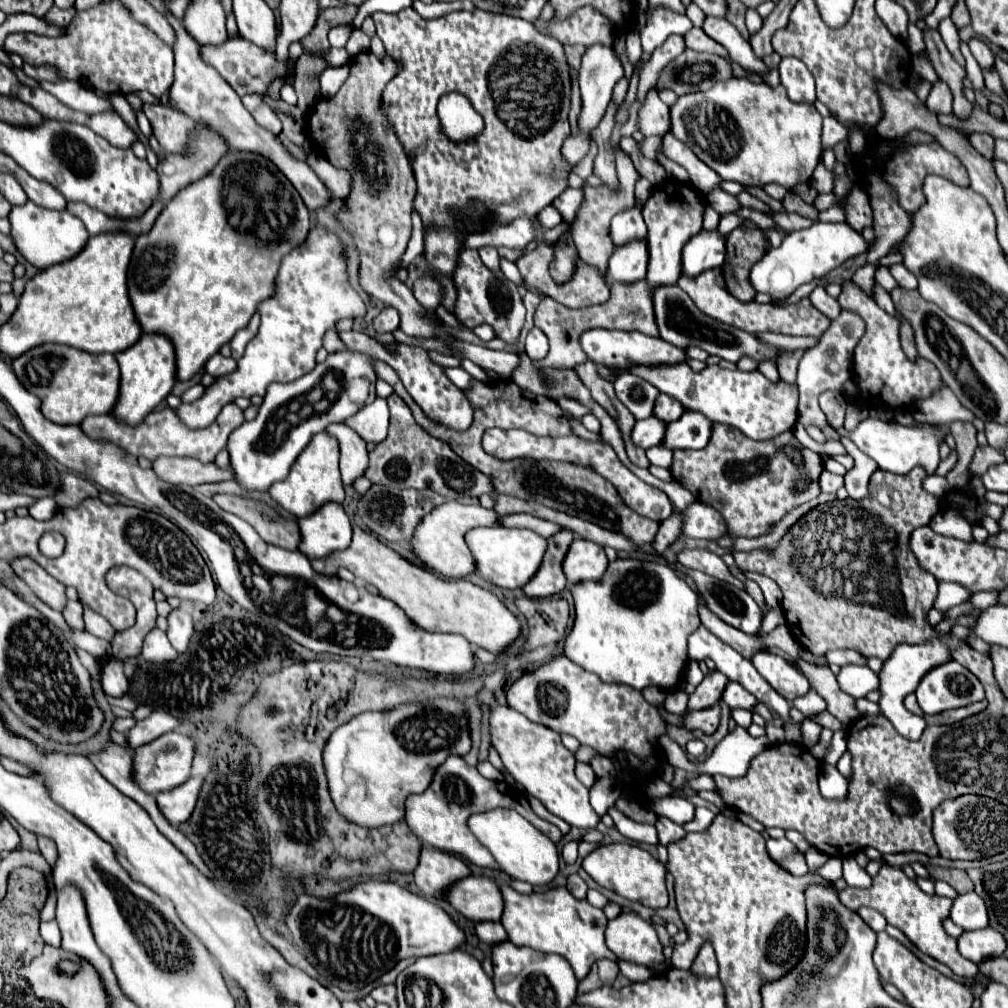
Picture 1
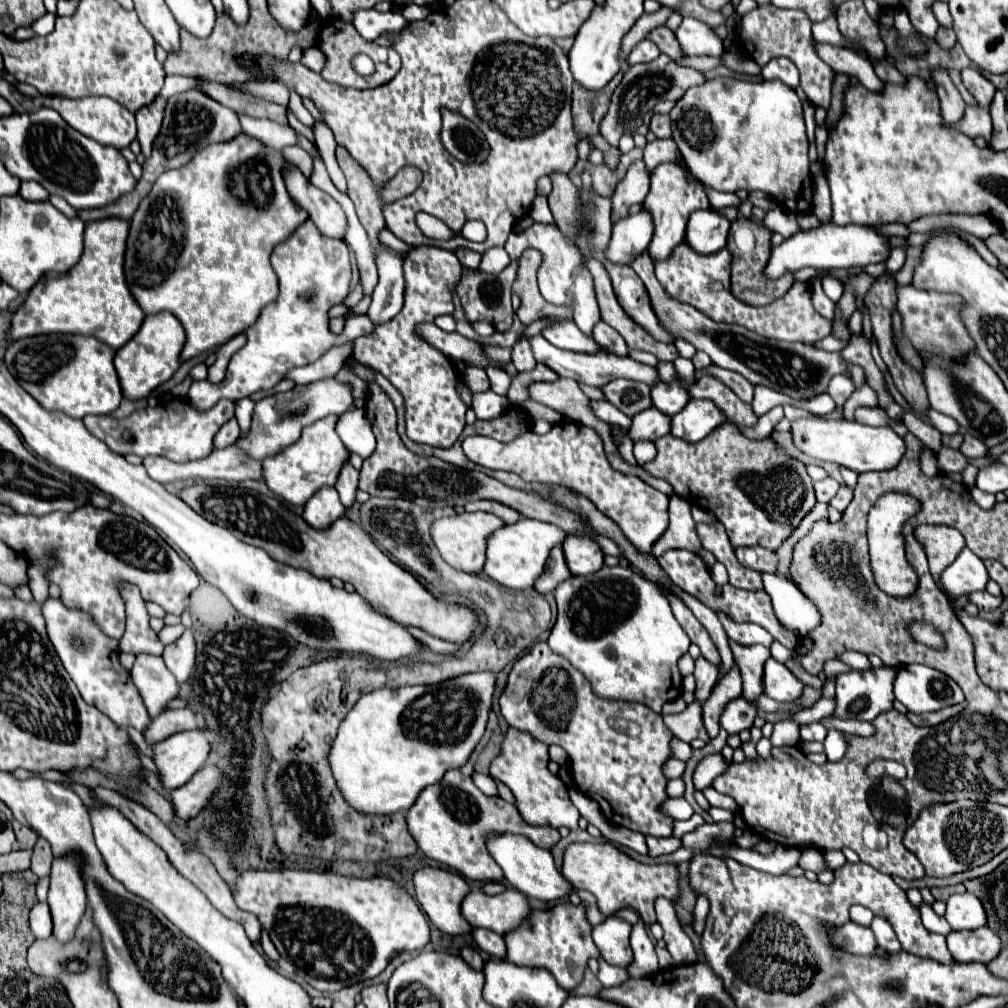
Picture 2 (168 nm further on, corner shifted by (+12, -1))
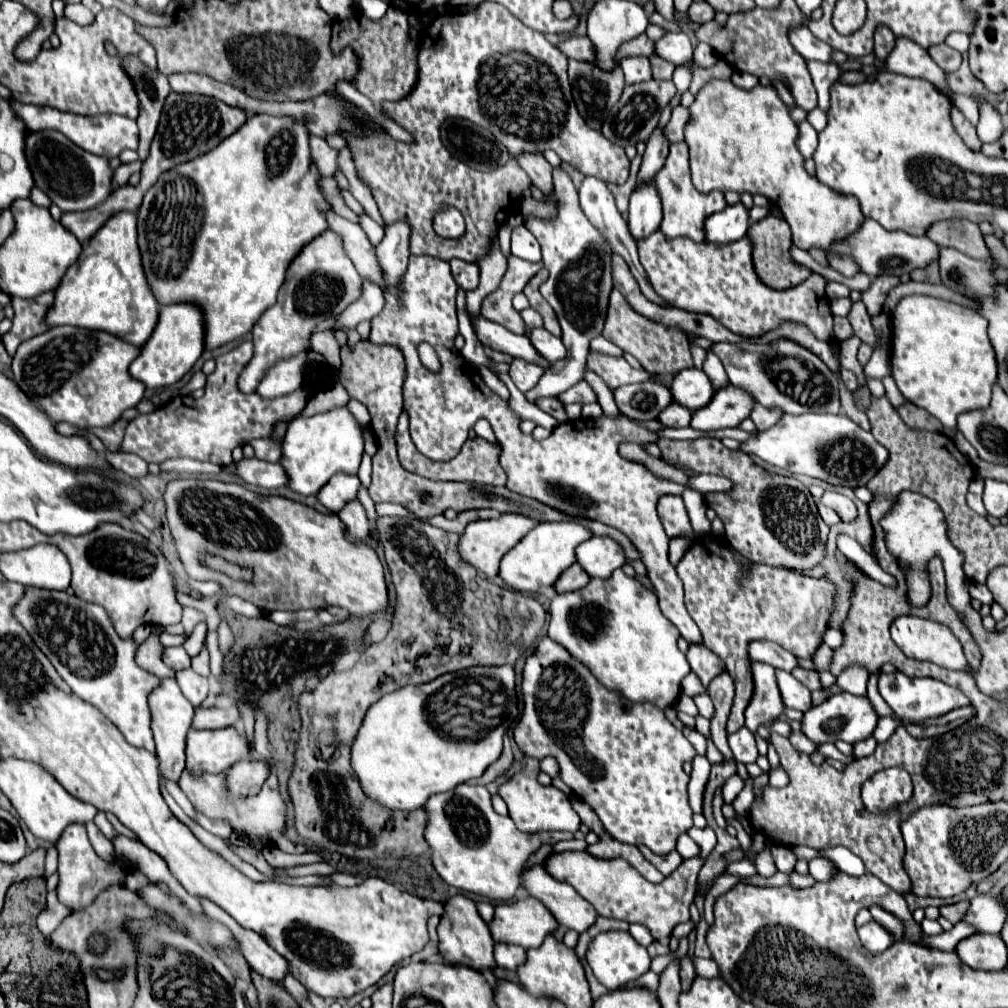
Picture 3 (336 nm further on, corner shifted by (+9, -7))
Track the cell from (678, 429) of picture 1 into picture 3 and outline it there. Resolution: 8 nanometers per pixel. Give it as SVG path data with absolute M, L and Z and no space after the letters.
M728 384L716 392L710 404L692 414L690 426L696 430L736 428L744 418L750 416L754 404L756 400L750 392Z

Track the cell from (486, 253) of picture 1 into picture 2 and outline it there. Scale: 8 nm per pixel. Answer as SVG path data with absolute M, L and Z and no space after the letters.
M467 248L455 250L455 256L459 258L459 262L463 266L469 266L469 268L477 268L479 262L481 262L481 254L479 252L473 252L473 250L467 250Z

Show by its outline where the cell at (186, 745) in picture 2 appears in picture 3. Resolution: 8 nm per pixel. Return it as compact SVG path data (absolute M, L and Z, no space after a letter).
M236 728L190 730L186 744L186 768L192 772L226 772L234 762L250 754L250 742Z

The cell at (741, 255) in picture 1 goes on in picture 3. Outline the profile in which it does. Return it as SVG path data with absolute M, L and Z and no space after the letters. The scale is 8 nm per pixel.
M772 214L766 216L764 220L760 220L760 222L756 222L756 224L750 226L748 238L754 242L754 266L756 266L756 274L770 288L774 288L774 290L786 290L790 286L798 286L800 282L804 282L812 274L810 268L800 266L800 264L796 264L790 258L792 238L790 238L788 222L784 218L776 218Z

